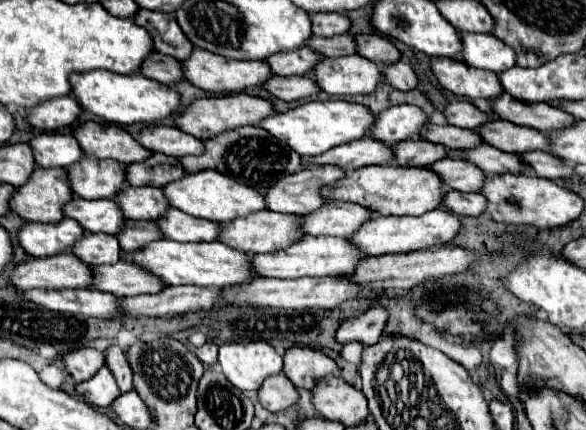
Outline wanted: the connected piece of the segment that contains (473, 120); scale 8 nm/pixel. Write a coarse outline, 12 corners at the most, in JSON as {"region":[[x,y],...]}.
{"region":[[466,100],[450,102],[444,114],[460,128],[482,126],[494,112],[482,112]]}

